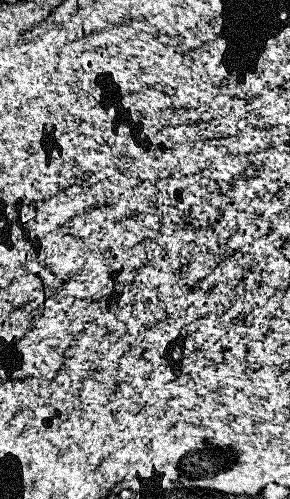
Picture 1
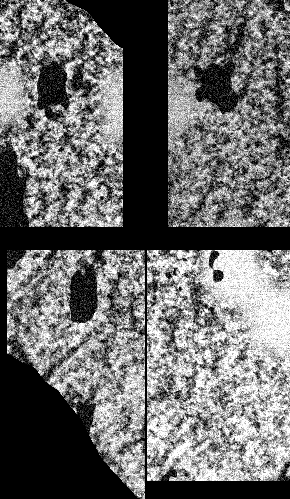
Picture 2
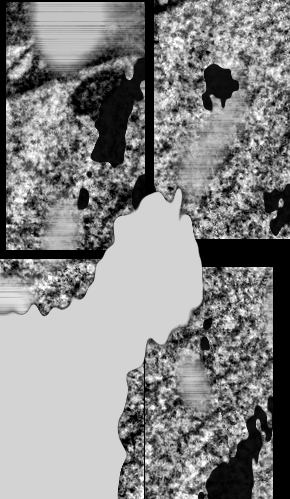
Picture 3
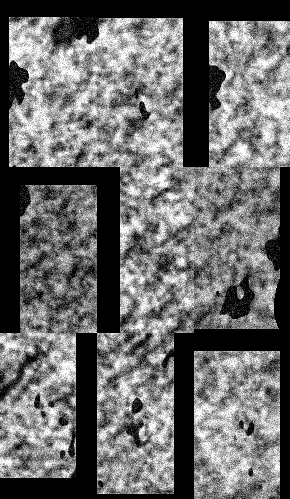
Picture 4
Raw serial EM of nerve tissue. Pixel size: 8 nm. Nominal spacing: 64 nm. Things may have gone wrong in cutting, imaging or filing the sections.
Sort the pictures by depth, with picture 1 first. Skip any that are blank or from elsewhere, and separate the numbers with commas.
1, 3, 2, 4

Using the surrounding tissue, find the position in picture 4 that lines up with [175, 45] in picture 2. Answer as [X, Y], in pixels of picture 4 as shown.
[123, 394]

